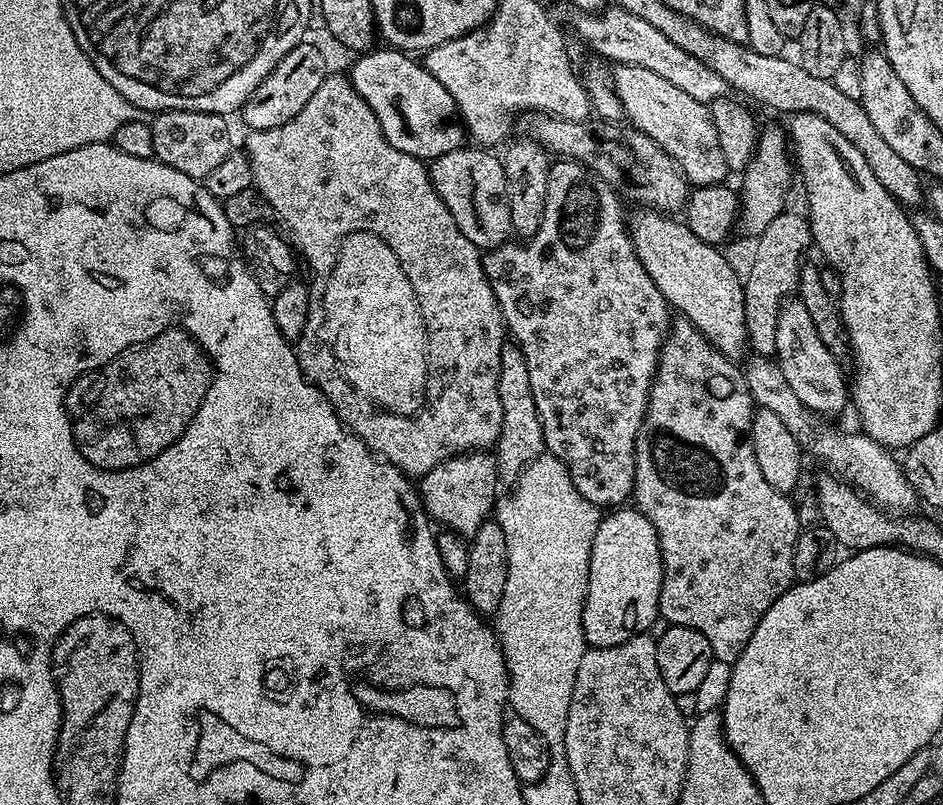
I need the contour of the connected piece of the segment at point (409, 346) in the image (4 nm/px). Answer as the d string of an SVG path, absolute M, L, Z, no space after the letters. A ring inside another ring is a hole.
M352 232L341 240L335 260L336 265L332 273L327 273L324 282L324 322L341 372L352 383L354 390L377 409L397 412L400 416L416 415L424 407L430 387L428 335L414 286L410 286L410 278L406 278L404 262L396 257L390 246L386 246L386 242L382 242L382 238L369 232Z

